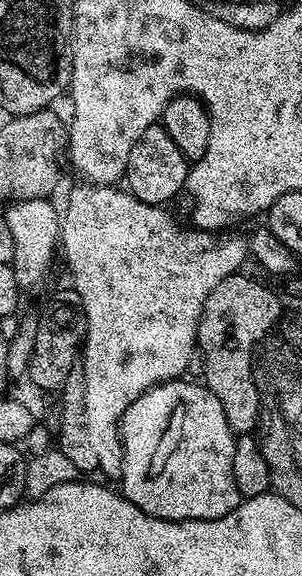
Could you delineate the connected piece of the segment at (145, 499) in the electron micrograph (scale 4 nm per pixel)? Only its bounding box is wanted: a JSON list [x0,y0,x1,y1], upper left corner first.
[119,380,242,522]

